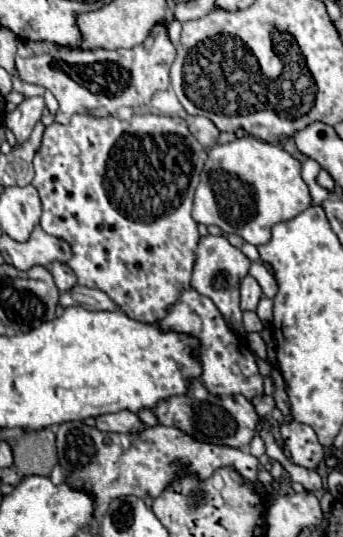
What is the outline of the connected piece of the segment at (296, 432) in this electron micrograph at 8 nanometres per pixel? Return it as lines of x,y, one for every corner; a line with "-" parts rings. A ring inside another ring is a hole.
301,422
281,424
281,436
295,464
305,468
317,468
325,460
325,448
319,444
317,434
311,426

